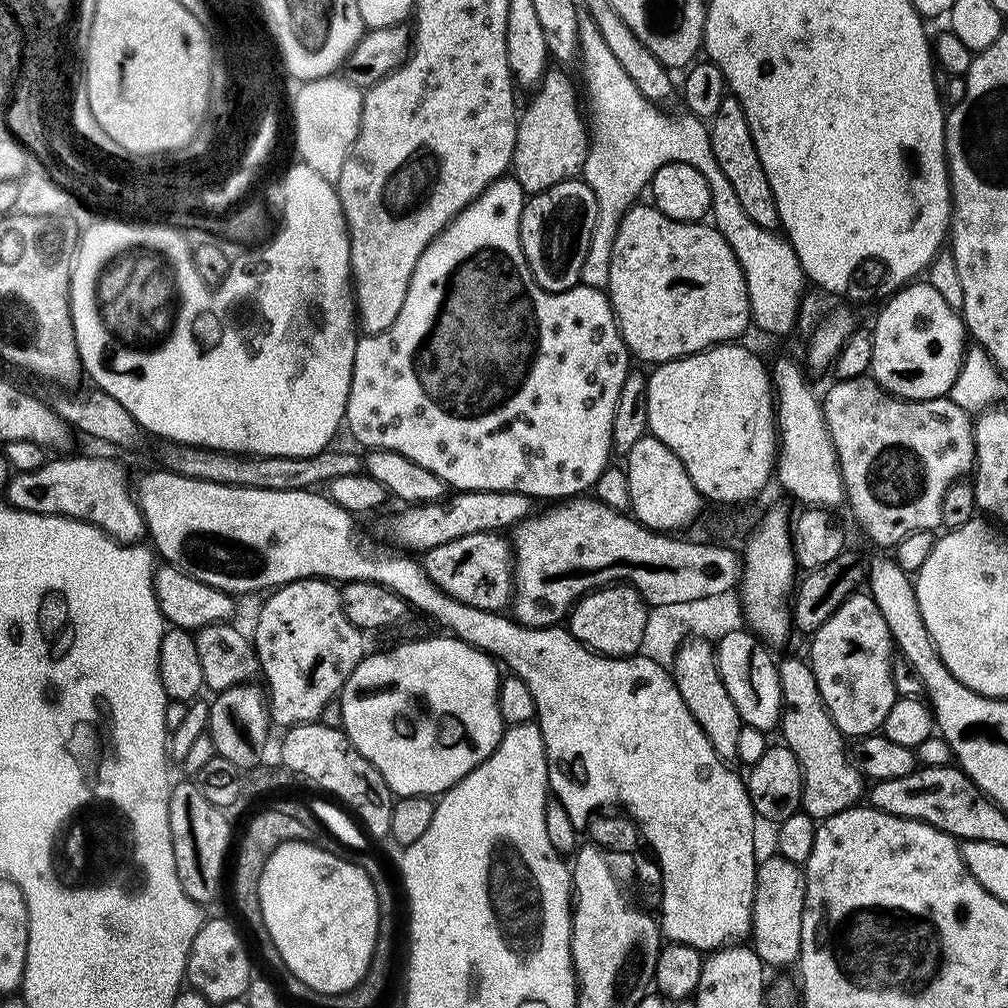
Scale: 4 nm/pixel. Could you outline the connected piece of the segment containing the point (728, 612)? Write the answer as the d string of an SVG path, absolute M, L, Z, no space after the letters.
M734 590L723 594L698 598L693 602L674 603L651 607L648 611L645 633L639 655L651 661L668 666L671 665L677 649L687 634L700 636L704 639L719 640L726 633L739 631L744 624L743 607L739 593Z

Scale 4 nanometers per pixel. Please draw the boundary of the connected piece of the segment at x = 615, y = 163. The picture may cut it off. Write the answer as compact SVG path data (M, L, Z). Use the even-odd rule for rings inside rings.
M584 14L579 17L580 24L580 50L578 53L578 64L584 67L584 88L588 91L588 100L592 103L592 122L590 118L590 130L592 137L590 140L590 147L588 156L584 160L584 170L582 179L585 184L592 187L592 193L596 195L596 221L594 222L594 230L590 234L590 246L586 249L586 259L582 261L582 274L580 275L580 284L586 288L599 288L601 290L607 289L610 282L610 254L614 252L614 238L616 237L618 226L625 212L628 211L630 205L637 199L636 196L640 191L649 187L652 175L659 170L661 164L669 164L672 160L674 162L682 162L694 166L706 178L706 182L710 186L710 198L712 199L712 211L710 213L711 223L720 231L722 238L726 238L726 242L730 242L730 246L734 250L734 254L738 258L738 262L742 266L742 274L748 283L748 297L750 298L750 310L752 311L752 324L755 327L760 327L762 331L768 336L784 336L792 327L796 328L798 324L798 311L800 304L800 291L806 285L806 277L803 268L800 266L800 259L797 258L796 252L792 249L791 244L783 235L777 234L773 229L763 228L758 226L758 222L753 222L750 217L746 215L746 210L742 210L742 206L738 203L737 196L734 195L734 186L730 186L730 181L726 179L726 174L722 174L722 166L718 166L718 158L714 158L714 150L710 146L710 134L708 133L708 124L703 119L691 114L683 114L684 116L667 116L664 112L659 112L657 105L653 101L647 100L645 96L640 93L638 86L634 86L634 82L630 82L630 74L626 74L626 70L622 70L622 66L618 62L618 58L614 58L614 54L610 54L610 46L606 46L606 42L602 38L602 34L596 29L596 24L592 17Z

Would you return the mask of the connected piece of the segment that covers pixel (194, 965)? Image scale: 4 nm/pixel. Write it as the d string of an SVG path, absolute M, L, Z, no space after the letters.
M205 919L188 955L186 980L191 991L202 994L214 1006L219 1006L222 1002L241 999L253 977L252 960L244 949L244 940L239 930L228 920Z

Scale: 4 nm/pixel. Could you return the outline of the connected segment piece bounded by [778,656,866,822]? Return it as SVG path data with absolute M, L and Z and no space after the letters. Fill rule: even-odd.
M792 656L789 660L781 659L778 667L784 699L778 732L784 735L782 744L793 751L800 763L803 780L800 808L819 822L847 808L857 807L866 792L866 777L853 764L851 755L846 751L846 738L838 730L838 726L834 726L822 702L822 694L818 690L811 663L807 659L799 660Z

